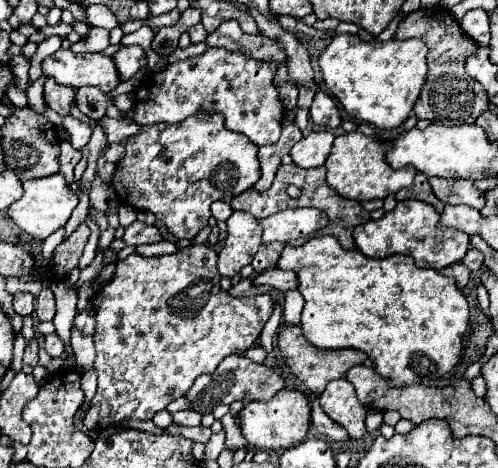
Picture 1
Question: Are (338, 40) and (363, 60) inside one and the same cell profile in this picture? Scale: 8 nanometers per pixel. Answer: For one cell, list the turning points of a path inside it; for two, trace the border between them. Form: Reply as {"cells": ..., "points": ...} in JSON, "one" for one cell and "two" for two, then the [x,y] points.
{"cells":"one","points":[[349,56]]}

